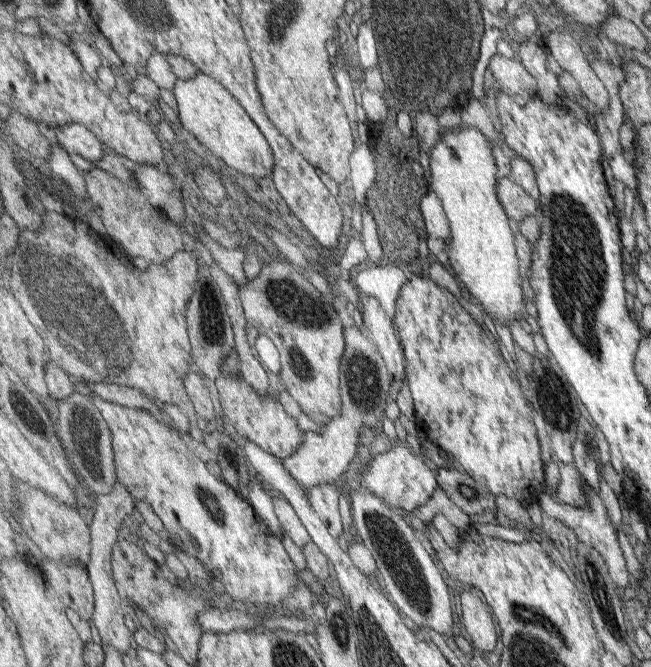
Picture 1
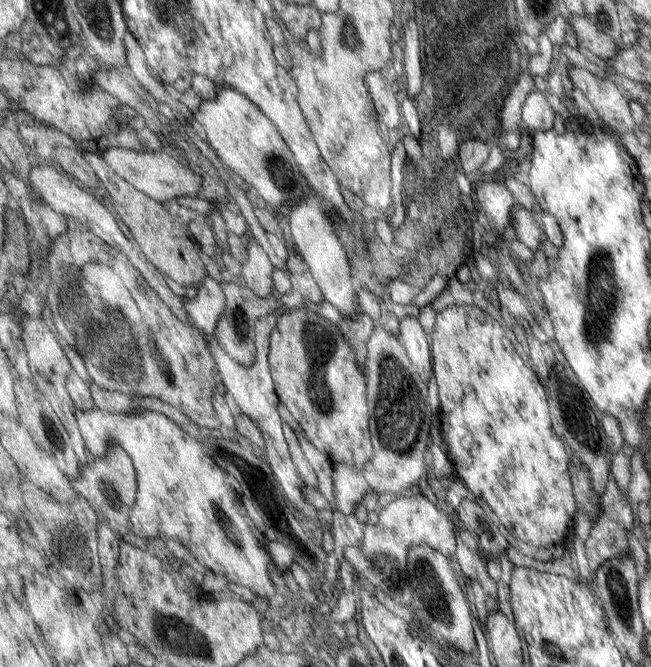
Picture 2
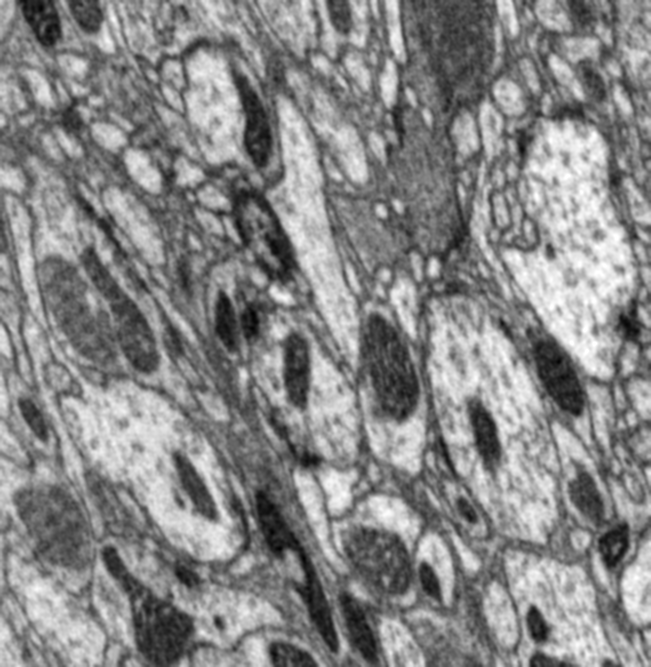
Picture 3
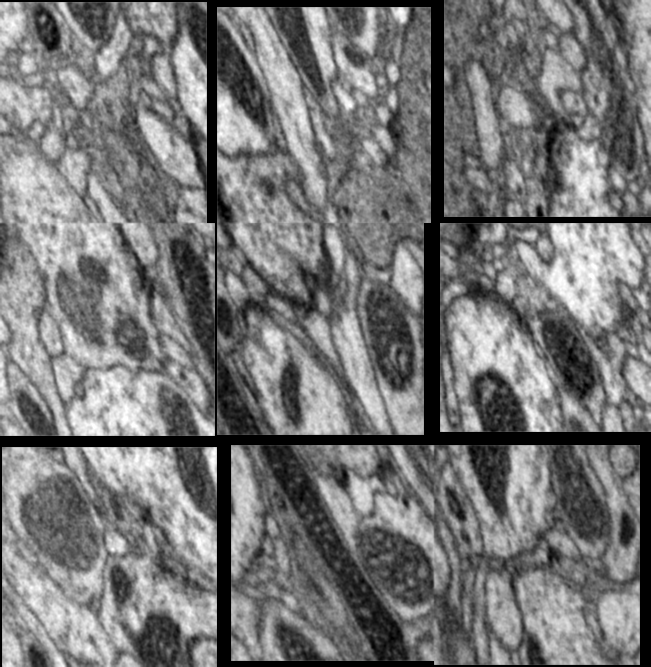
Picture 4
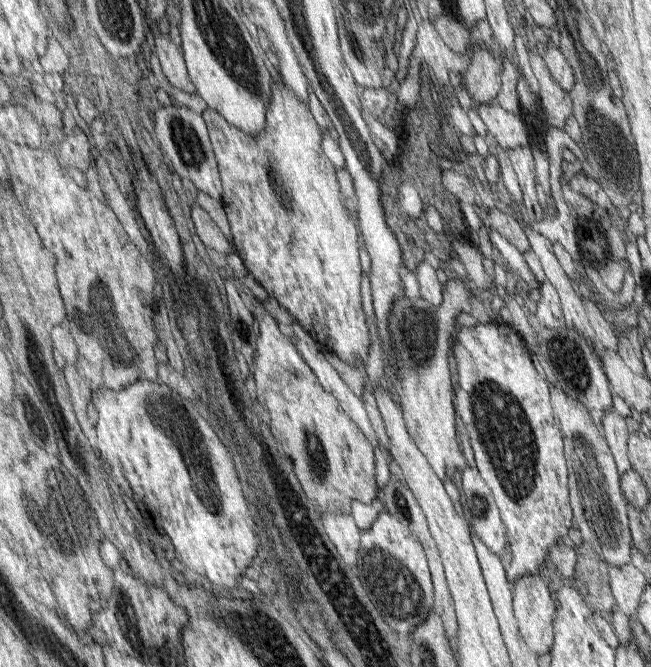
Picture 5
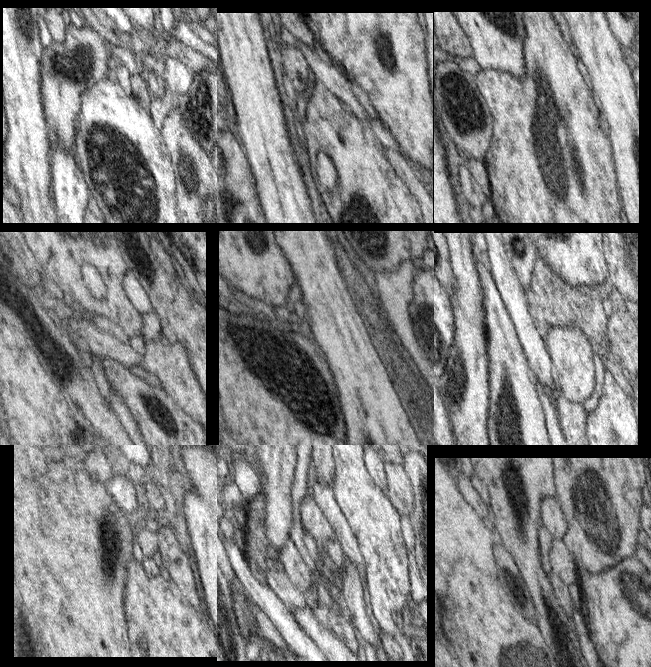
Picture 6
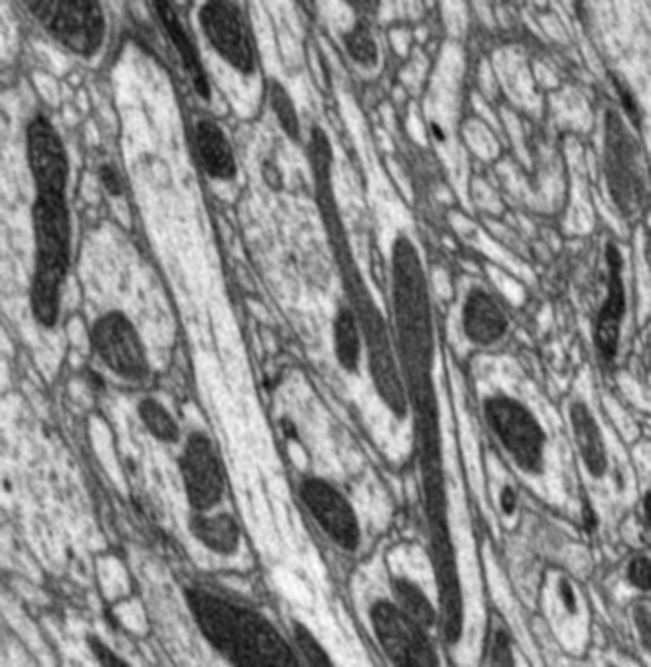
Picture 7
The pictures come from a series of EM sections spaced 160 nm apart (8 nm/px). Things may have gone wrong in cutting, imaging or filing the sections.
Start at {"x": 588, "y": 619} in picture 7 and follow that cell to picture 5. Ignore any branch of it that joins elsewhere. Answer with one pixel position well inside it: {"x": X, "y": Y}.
{"x": 534, "y": 603}

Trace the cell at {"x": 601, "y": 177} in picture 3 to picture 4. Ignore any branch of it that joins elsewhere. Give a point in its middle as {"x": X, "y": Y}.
{"x": 594, "y": 253}

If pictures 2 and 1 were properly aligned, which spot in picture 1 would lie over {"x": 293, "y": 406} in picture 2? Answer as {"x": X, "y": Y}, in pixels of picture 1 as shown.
{"x": 271, "y": 385}

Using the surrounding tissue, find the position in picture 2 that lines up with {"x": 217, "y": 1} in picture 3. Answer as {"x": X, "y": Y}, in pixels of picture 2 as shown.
{"x": 247, "y": 21}

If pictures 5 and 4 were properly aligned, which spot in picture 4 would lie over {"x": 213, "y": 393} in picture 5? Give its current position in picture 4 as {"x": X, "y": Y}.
{"x": 210, "y": 384}

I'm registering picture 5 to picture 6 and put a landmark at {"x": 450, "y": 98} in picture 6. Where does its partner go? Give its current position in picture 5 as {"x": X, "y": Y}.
{"x": 190, "y": 143}

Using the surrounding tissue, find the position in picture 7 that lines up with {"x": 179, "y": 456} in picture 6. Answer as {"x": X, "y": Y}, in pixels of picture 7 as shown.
{"x": 107, "y": 81}

